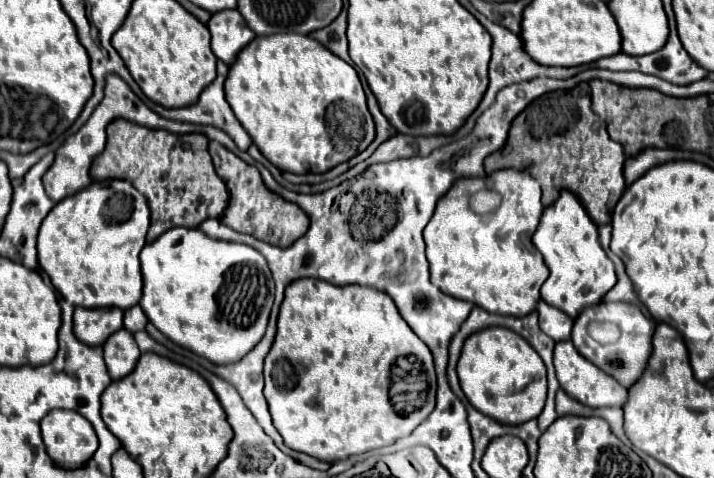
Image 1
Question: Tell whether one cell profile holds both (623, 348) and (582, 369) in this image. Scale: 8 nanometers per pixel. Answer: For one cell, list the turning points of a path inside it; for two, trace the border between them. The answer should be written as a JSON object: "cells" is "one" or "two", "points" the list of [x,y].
{"cells":"two","points":[[571,339],[575,348],[587,360],[593,362],[595,366],[604,370],[607,374],[614,376],[628,389]]}

